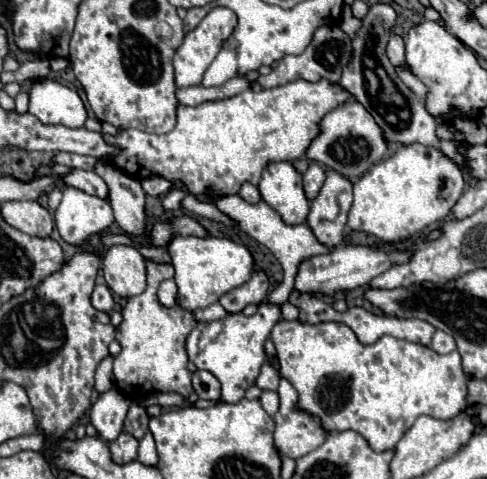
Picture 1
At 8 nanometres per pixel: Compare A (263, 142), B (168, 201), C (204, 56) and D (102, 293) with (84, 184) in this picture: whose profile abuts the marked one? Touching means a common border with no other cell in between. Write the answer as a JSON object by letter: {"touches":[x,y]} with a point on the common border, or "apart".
{"A":{"touches":[83,169]},"B":"apart","C":"apart","D":"apart"}

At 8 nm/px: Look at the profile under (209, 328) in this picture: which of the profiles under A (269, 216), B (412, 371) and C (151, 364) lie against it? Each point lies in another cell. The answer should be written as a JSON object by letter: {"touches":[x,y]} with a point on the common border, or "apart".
{"A":{"touches":[273,303]},"B":{"touches":[273,327]},"C":{"touches":[185,342]}}

